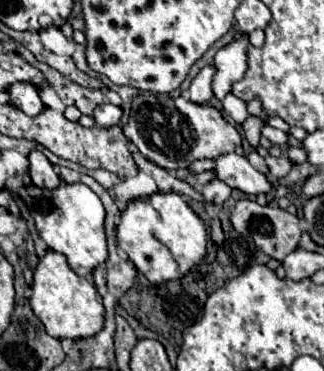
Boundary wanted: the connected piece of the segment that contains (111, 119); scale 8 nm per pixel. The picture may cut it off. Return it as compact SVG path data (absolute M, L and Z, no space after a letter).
M101 104L93 112L93 120L99 128L111 128L121 120L121 108L113 104Z

